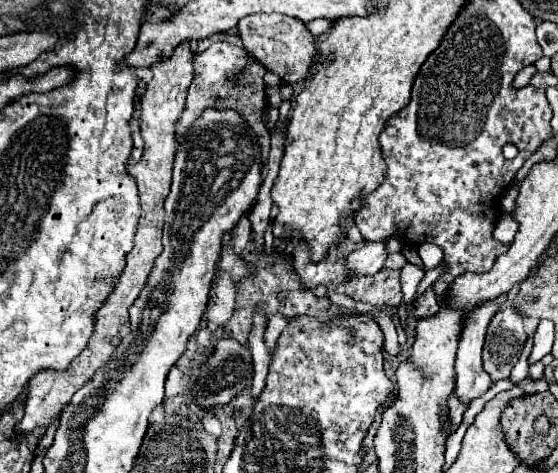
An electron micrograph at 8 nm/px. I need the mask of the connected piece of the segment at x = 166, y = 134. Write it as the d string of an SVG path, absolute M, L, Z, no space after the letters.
M180 42L176 50L162 62L156 62L150 66L152 70L152 80L146 84L146 92L140 98L140 108L138 108L138 122L140 122L140 134L144 138L144 154L142 160L136 166L128 166L126 170L138 184L138 194L140 194L140 204L142 204L142 218L138 222L136 238L134 238L134 248L126 256L126 268L120 276L120 282L116 284L114 292L108 296L104 306L96 314L96 330L88 340L88 346L80 352L78 358L74 358L66 370L42 370L32 378L28 386L28 398L26 398L26 408L24 408L24 418L18 422L20 432L28 432L32 428L44 426L48 428L52 420L62 412L62 408L70 402L72 394L82 388L94 372L104 366L116 346L116 336L122 328L122 324L128 320L128 308L134 304L138 298L152 266L154 260L162 254L162 222L164 222L164 200L170 192L170 180L172 180L172 160L176 152L176 132L174 124L180 118L186 102L186 90L188 84L192 82L194 70L192 70L194 54L190 50L190 42Z

